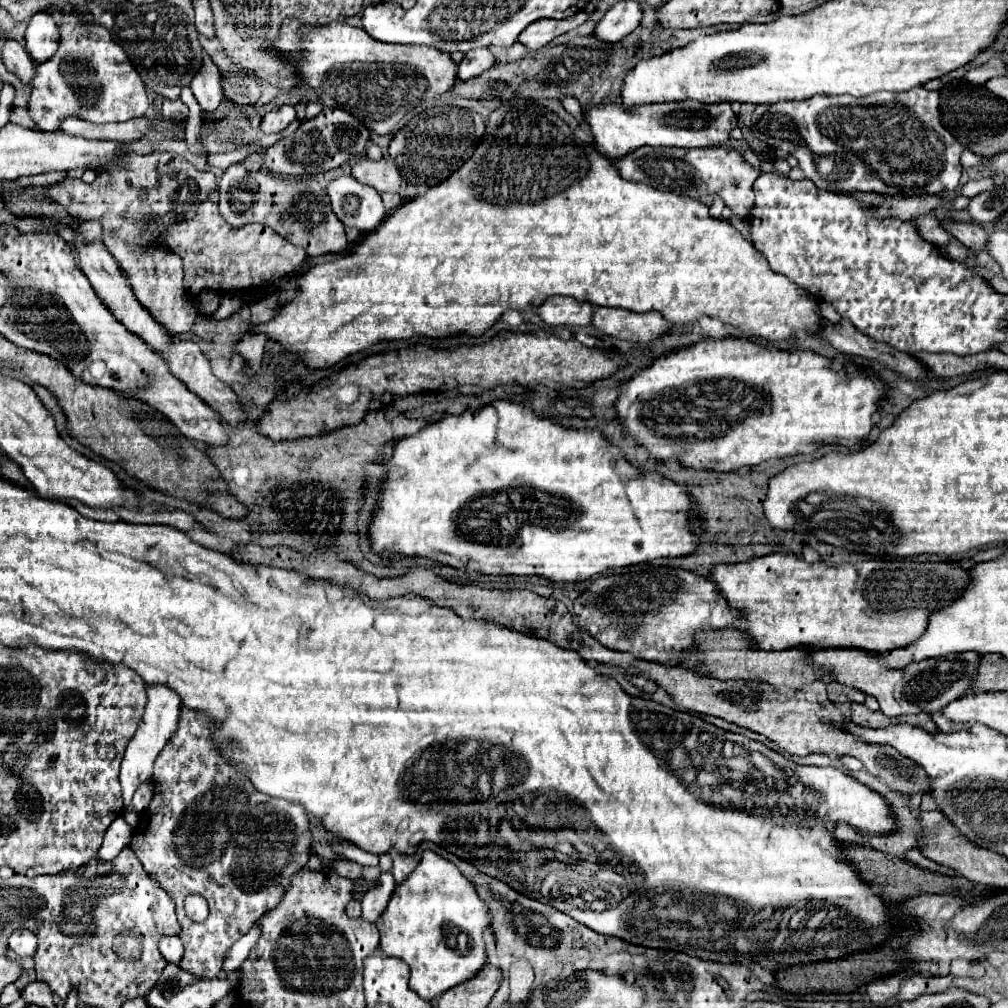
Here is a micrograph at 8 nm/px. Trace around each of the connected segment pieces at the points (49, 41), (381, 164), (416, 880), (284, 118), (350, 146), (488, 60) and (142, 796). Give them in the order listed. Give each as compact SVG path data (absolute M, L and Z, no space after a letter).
M35 13L31 17L25 31L25 47L29 55L39 63L51 59L51 55L57 51L59 31L57 23L49 13Z
M359 157L353 167L351 167L351 175L359 181L359 183L365 183L373 189L377 189L379 193L383 191L391 191L391 193L397 193L399 187L403 187L401 183L401 173L399 169L395 167L395 163L391 161L371 161L367 157Z
M423 851L417 869L397 885L387 909L377 921L381 949L403 959L411 969L411 989L421 999L435 1001L451 987L475 977L487 965L485 931L491 929L491 911L461 871L435 851Z
M281 105L271 111L267 111L261 117L261 129L263 133L279 133L283 131L291 121L295 119L295 107L291 105Z
M323 107L323 111L313 117L305 119L293 137L281 139L275 145L265 149L265 167L273 173L283 175L315 175L323 171L331 171L345 161L363 155L367 145L367 127L359 123L351 113L343 109Z
M471 49L463 55L461 63L457 65L457 79L471 79L475 75L481 75L483 71L491 69L495 63L489 49Z
M145 781L137 787L135 795L133 795L133 805L137 811L145 811L147 809L147 803L151 801L151 795L153 795L153 783L151 781Z

